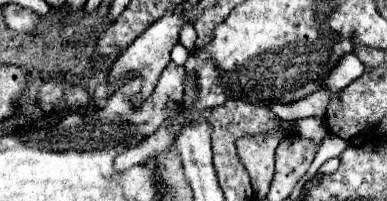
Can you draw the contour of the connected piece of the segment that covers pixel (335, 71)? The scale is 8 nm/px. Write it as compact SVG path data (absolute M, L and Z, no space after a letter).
M348 54L348 56L344 56L344 60L340 60L340 64L336 68L332 68L332 72L328 74L328 80L324 80L324 90L340 92L352 80L356 80L362 72L364 72L362 62L354 54Z

